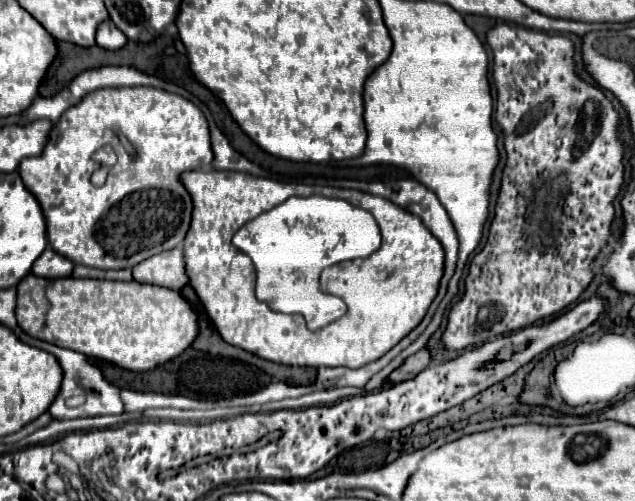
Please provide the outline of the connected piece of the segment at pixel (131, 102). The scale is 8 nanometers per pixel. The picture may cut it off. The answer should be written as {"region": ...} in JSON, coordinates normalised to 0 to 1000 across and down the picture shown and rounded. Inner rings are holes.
{"region":[[[189,174],[189,178],[154,178],[154,182],[145,182],[139,190],[132,190],[126,198],[126,206],[107,214],[98,234],[88,242],[88,261],[85,261],[85,250],[79,257],[79,269],[76,269],[76,281],[69,289],[69,301],[63,305],[63,313],[44,313],[38,321],[31,321],[31,333],[28,333],[28,345],[35,337],[35,361],[41,369],[41,377],[57,393],[57,401],[63,405],[63,417],[69,425],[69,441],[72,441],[72,477],[76,477],[76,489],[82,489],[82,497],[110,517],[117,529],[135,529],[135,533],[151,533],[151,537],[205,537],[211,529],[217,529],[220,521],[246,509],[246,505],[255,505],[255,501],[265,501],[265,497],[274,497],[277,489],[283,489],[293,473],[293,461],[299,453],[299,433],[302,433],[302,397],[296,389],[296,381],[290,377],[290,369],[283,365],[283,345],[296,341],[296,337],[328,337],[331,325],[337,317],[337,305],[334,305],[334,293],[331,293],[331,261],[328,261],[328,246],[318,230],[318,222],[299,206],[296,198],[283,194],[283,190],[274,190],[274,186],[265,186],[258,178],[243,178],[243,174]],[[183,261],[192,261],[195,273],[217,297],[217,317],[208,321],[202,313],[202,305],[192,297],[192,289],[186,285],[186,321],[180,333],[173,333],[170,341],[170,353],[167,353],[167,365],[161,373],[151,373],[142,365],[142,349],[157,333],[157,325],[148,325],[145,321],[145,305],[154,301],[154,293],[161,285],[170,285],[170,281],[186,281],[183,277]]]}

